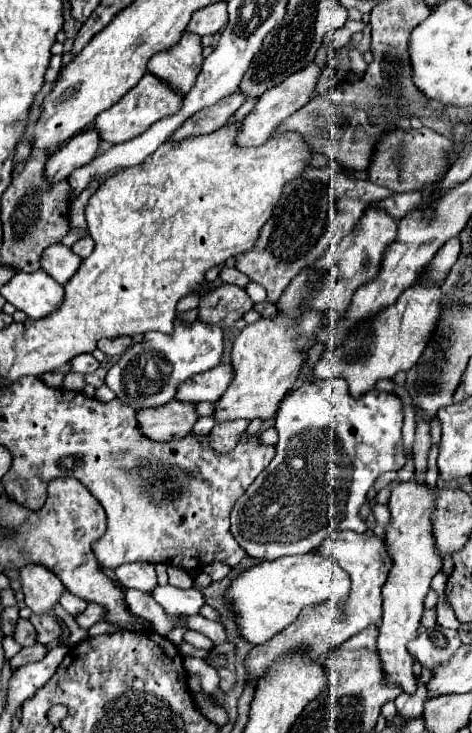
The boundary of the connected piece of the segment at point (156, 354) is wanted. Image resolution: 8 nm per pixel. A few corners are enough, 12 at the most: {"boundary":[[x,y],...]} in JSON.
{"boundary":[[222,329],[148,333],[106,375],[116,397],[160,407],[216,367]]}

